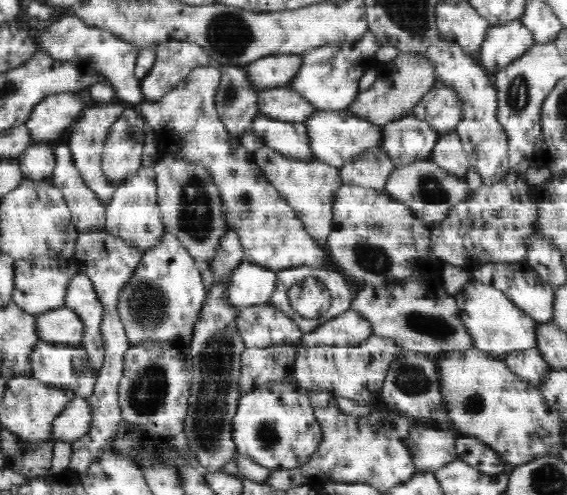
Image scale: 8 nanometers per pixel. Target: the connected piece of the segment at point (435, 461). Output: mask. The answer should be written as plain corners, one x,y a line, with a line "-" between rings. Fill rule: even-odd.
412,426
409,429
408,444
412,451
413,464
417,471
435,472
438,468
457,459
454,430

